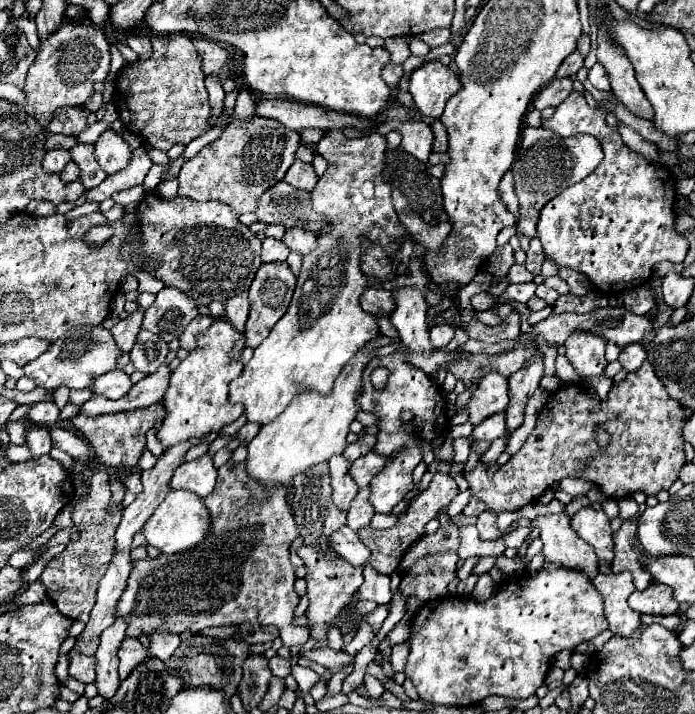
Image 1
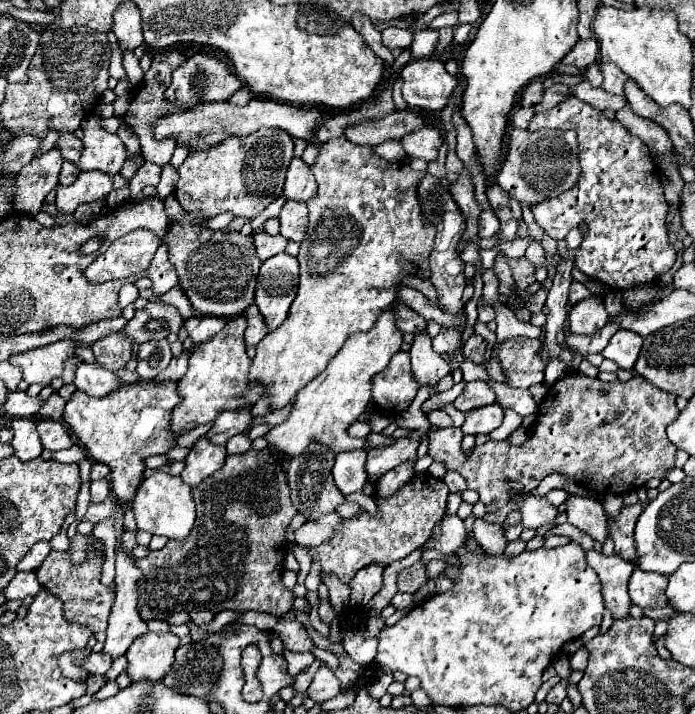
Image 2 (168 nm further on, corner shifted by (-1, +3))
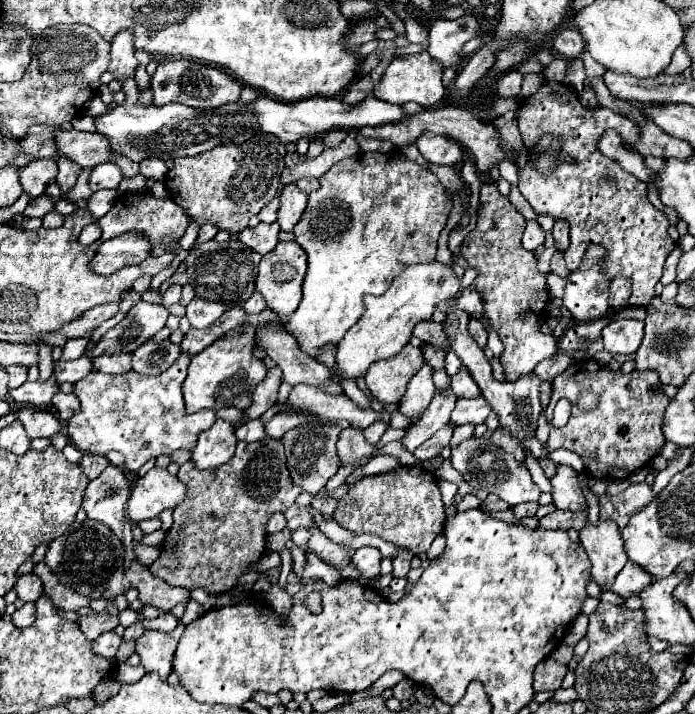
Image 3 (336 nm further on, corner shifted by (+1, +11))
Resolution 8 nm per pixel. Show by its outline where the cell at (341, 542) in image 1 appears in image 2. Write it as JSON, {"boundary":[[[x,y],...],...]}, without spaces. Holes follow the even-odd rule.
{"boundary":[[[329,512],[329,514],[321,516],[321,520],[309,520],[301,528],[297,528],[295,540],[297,540],[297,544],[307,546],[307,548],[319,546],[327,538],[331,538],[331,534],[339,526],[339,522],[341,522],[341,516],[337,512]]]}

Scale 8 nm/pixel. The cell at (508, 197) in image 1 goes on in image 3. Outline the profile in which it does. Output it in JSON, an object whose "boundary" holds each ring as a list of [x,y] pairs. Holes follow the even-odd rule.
{"boundary":[[[495,182],[481,184],[481,214],[477,218],[475,230],[463,240],[461,254],[479,270],[473,288],[483,296],[483,316],[491,322],[499,334],[505,350],[501,354],[503,374],[507,382],[531,374],[539,362],[553,358],[557,354],[557,342],[553,334],[541,334],[539,326],[545,320],[545,308],[549,300],[545,276],[537,270],[537,258],[533,252],[523,250],[521,234],[525,230],[525,218],[515,210],[515,206],[501,196]]]}

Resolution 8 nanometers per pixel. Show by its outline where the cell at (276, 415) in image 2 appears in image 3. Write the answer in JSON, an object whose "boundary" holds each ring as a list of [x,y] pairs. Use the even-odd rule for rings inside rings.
{"boundary":[[[297,384],[297,386],[291,388],[285,408],[295,410],[295,412],[311,412],[311,414],[317,414],[321,420],[345,418],[355,428],[367,428],[375,420],[383,420],[385,424],[389,422],[389,414],[387,412],[377,414],[373,408],[361,410],[345,394],[343,396],[325,394],[319,388],[307,386],[307,384]]]}

